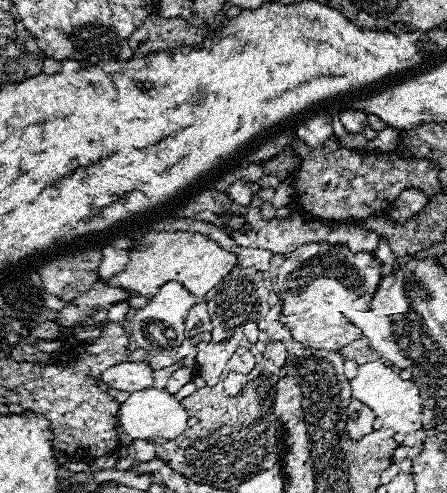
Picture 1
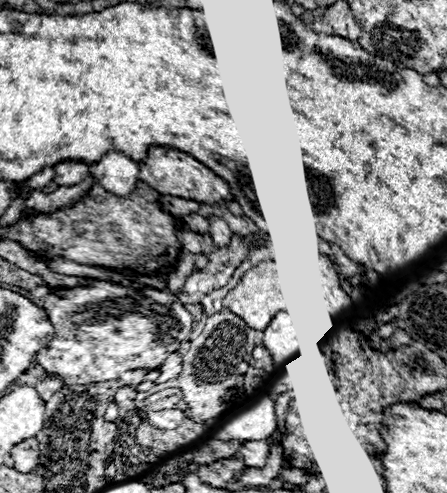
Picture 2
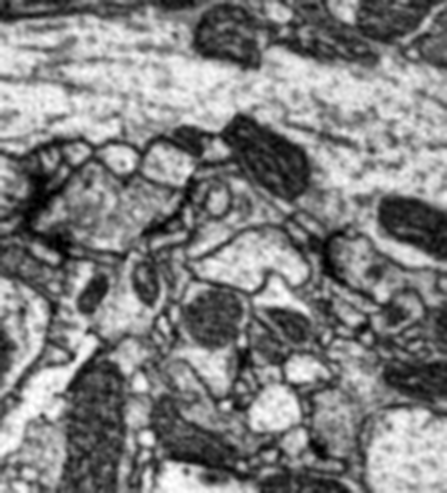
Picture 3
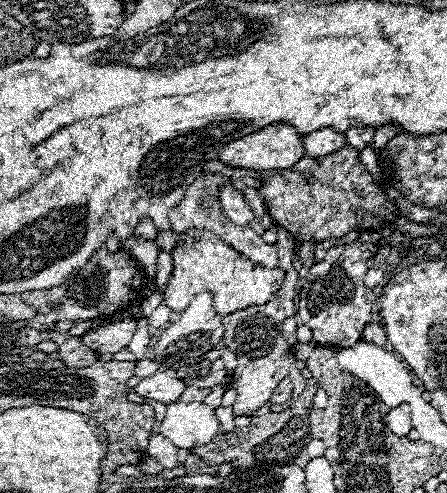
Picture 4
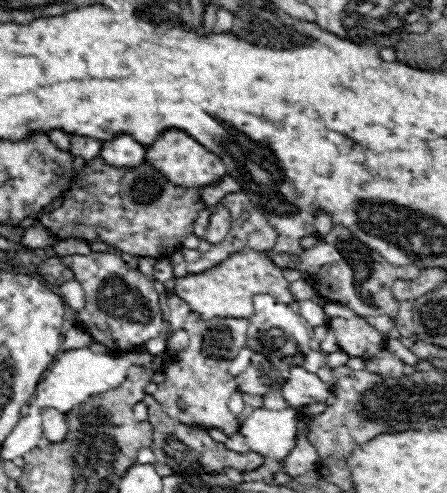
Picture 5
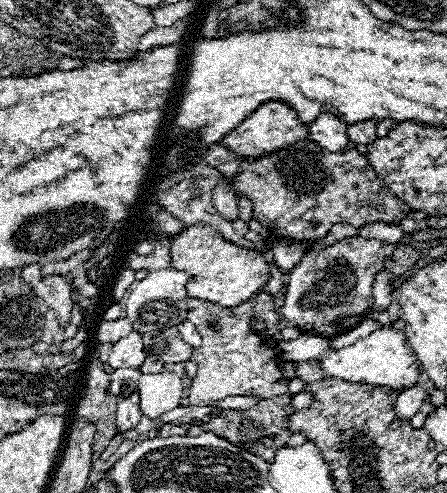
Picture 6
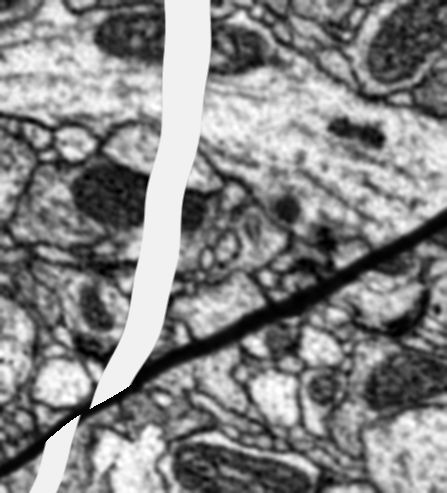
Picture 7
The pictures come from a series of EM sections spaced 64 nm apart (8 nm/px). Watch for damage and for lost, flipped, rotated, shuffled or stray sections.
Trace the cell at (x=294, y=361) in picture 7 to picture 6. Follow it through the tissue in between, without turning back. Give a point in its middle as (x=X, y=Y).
(x=150, y=365)

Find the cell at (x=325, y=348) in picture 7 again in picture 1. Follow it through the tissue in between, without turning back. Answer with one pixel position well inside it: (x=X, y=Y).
(x=132, y=377)

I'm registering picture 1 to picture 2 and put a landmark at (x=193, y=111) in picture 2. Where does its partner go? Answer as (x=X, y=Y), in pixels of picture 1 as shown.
(x=264, y=113)

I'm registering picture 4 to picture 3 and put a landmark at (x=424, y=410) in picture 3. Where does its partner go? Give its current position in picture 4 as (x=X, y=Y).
(x=34, y=410)

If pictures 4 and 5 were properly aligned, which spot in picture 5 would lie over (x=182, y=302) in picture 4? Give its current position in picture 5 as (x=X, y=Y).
(x=288, y=300)

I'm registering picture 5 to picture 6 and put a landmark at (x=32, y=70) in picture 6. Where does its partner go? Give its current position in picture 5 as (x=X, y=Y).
(x=416, y=65)

